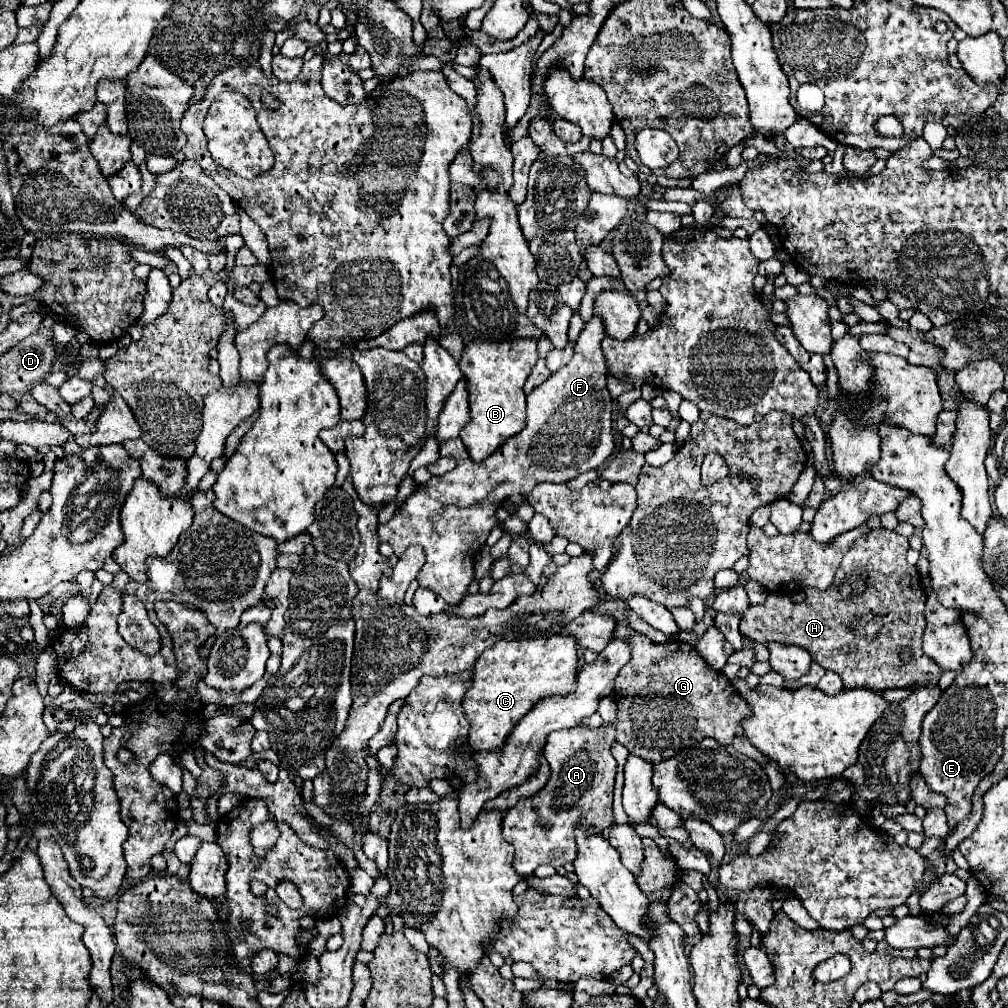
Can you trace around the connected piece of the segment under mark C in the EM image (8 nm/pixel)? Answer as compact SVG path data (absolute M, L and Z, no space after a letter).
M571 635L499 641L485 649L473 667L473 681L463 709L471 723L469 745L473 751L493 751L505 743L513 725L521 721L541 699L569 695L577 689L579 657Z

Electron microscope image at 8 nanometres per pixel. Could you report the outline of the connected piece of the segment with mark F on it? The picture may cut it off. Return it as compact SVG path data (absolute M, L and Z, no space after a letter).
M593 317L589 325L581 331L575 353L571 361L561 367L557 373L549 377L543 385L539 385L531 395L527 395L527 425L521 433L513 435L497 453L493 453L485 461L471 461L465 445L461 439L449 439L441 443L441 455L443 457L455 457L457 467L441 477L431 477L425 485L419 485L417 491L403 503L401 511L393 515L393 519L379 527L379 539L387 541L397 555L403 555L409 545L423 545L427 561L423 569L417 575L417 581L421 587L433 589L437 595L441 595L449 605L457 605L461 597L467 595L467 587L473 579L473 567L475 567L475 555L485 545L491 529L497 523L497 509L499 505L509 497L509 493L503 493L503 485L507 485L511 479L529 479L529 491L537 483L567 483L575 479L577 475L597 469L605 463L605 459L613 453L613 435L611 435L611 423L613 423L613 401L607 391L607 363L601 351L601 341L605 337L605 331L601 327L601 319Z

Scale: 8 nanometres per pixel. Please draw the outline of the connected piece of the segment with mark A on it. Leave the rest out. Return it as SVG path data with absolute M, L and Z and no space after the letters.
M601 725L597 729L589 729L589 727L561 729L547 737L547 743L543 747L543 755L551 765L551 777L547 785L535 795L523 801L517 801L517 805L505 811L505 817L503 817L503 837L515 847L513 869L521 877L531 877L539 865L563 867L565 863L571 863L577 857L575 827L579 821L589 825L595 833L601 833L603 829L613 825L613 785L615 785L615 773L617 773L617 763L611 755L613 741L615 741L613 725Z

